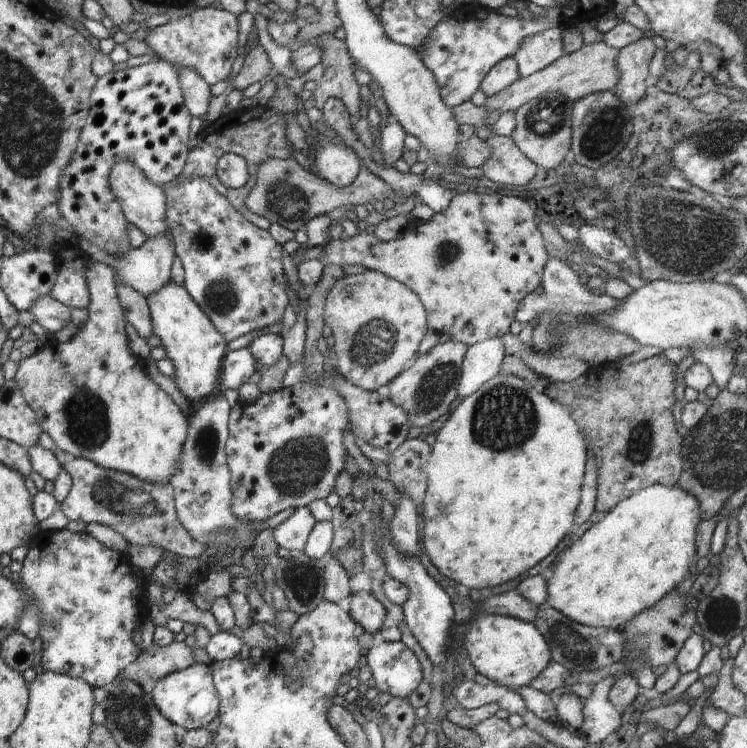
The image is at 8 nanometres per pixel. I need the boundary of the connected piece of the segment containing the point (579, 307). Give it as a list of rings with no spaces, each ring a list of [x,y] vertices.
[[[549,256],[542,274],[541,285],[542,294],[528,294],[520,303],[515,314],[515,320],[523,326],[527,325],[537,314],[574,314],[587,315],[598,314],[598,312],[610,312],[620,304],[620,300],[614,299],[608,294],[591,294],[585,283],[580,282],[578,275],[574,272],[574,267],[569,266],[558,258]]]

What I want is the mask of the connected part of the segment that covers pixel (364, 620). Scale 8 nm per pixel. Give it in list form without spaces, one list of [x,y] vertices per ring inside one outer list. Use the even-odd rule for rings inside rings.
[[[365,591],[352,593],[349,615],[362,626],[365,633],[372,635],[380,632],[386,614],[384,606],[373,594]]]

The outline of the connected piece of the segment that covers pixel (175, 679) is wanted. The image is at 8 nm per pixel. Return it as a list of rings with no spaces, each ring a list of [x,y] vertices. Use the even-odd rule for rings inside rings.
[[[194,663],[184,670],[169,674],[157,680],[148,690],[154,706],[160,711],[160,714],[163,714],[172,724],[182,726],[187,731],[202,727],[206,728],[211,720],[219,716],[220,701],[218,691],[213,683],[213,670],[210,664]]]

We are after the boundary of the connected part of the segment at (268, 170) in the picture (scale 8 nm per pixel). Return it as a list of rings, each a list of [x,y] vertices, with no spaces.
[[[290,157],[287,159],[270,159],[264,161],[258,166],[257,182],[250,191],[250,194],[246,197],[245,204],[248,210],[251,210],[258,216],[264,216],[268,218],[271,223],[277,222],[280,226],[287,226],[288,230],[304,230],[306,223],[312,220],[315,216],[324,213],[335,213],[341,211],[348,204],[372,204],[374,202],[392,202],[400,203],[402,197],[391,187],[391,185],[384,180],[380,179],[370,170],[362,170],[356,177],[356,180],[350,186],[347,187],[335,187],[333,184],[326,182],[326,180],[320,178],[314,172],[310,172],[302,168],[302,166],[295,161],[294,158]]]

